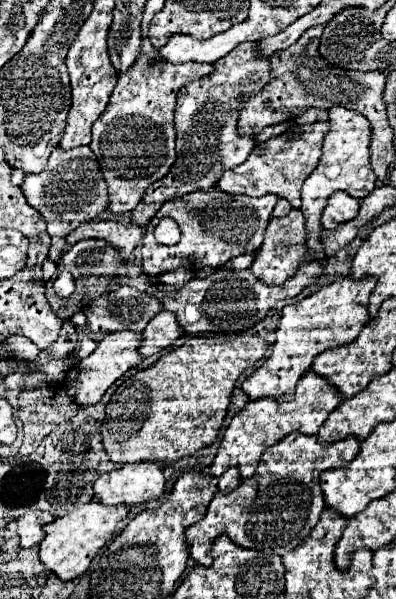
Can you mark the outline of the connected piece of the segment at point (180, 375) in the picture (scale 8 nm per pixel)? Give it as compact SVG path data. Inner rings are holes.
M244 333L232 341L220 337L203 336L196 346L184 344L168 353L164 353L154 365L146 369L138 369L132 373L132 383L144 383L148 391L152 391L152 399L148 399L148 407L152 407L152 419L144 415L144 423L140 423L140 431L136 435L128 435L128 439L116 439L116 435L108 435L108 431L116 431L116 419L108 419L112 427L104 427L104 449L114 463L140 463L140 459L148 459L148 423L152 423L152 455L192 455L198 449L216 441L222 421L226 417L226 409L232 397L232 389L238 377L254 367L256 361L264 357L268 343L258 333Z

